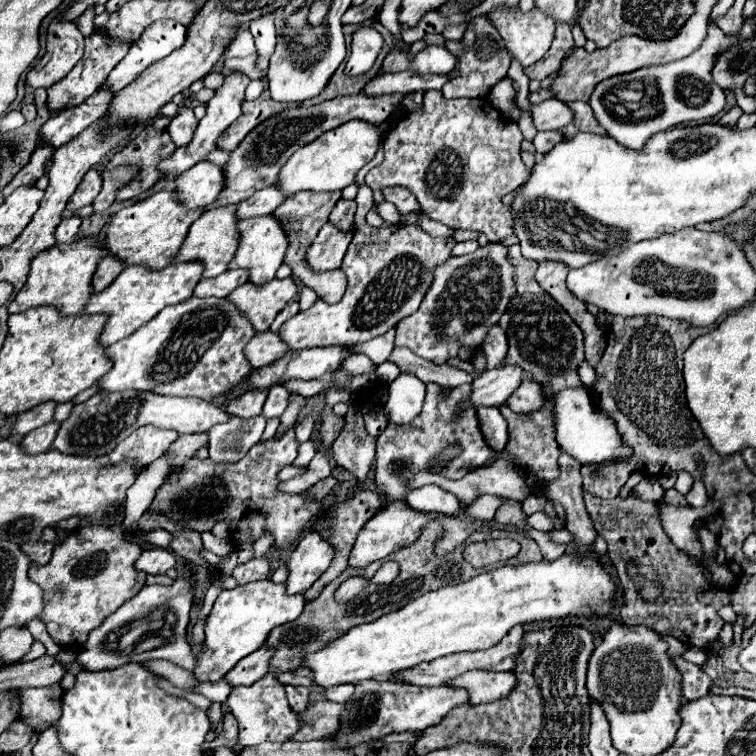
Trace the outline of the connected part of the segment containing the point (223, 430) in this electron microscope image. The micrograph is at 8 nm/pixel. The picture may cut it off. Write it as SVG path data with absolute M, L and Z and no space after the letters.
M234 417L230 423L216 425L208 431L210 437L210 459L236 461L242 459L252 445L262 439L264 417L240 419Z

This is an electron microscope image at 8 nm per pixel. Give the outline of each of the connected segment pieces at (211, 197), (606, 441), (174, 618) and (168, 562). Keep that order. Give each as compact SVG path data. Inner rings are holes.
M200 161L180 179L176 179L176 191L180 193L180 201L186 207L204 207L212 205L216 197L226 187L226 175L224 169L210 161Z
M584 387L582 389L566 389L566 391L558 393L556 397L550 395L550 399L554 401L558 445L566 453L570 453L574 459L578 459L580 463L600 465L600 463L604 463L608 459L630 457L632 449L624 447L624 443L620 441L620 435L616 431L614 421L600 413L596 403L590 399L588 389L584 389Z
M176 579L168 587L146 585L138 595L134 595L122 607L118 607L112 615L108 615L100 627L90 631L76 661L88 671L100 671L100 669L114 669L118 665L134 663L134 661L168 659L192 671L196 667L196 657L186 635L186 627L190 623L192 597L194 597L192 585L186 579ZM156 611L160 619L158 625L156 621L152 621L152 615ZM150 643L158 643L158 647L150 647Z
M146 547L138 557L138 561L134 563L138 571L152 575L164 575L174 565L176 565L176 555L170 549L162 549L162 547Z

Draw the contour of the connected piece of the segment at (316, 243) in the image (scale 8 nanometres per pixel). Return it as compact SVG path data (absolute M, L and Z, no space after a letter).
M326 223L308 249L308 263L312 263L312 267L318 271L338 269L352 239L354 229L342 231L332 223Z

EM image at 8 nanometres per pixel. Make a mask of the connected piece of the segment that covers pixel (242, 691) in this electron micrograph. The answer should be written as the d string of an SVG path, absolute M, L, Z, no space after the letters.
M266 673L262 679L258 679L250 687L236 687L236 689L232 689L232 693L228 695L226 703L228 703L232 715L236 717L238 725L240 725L240 739L238 739L238 743L242 747L254 747L254 745L262 745L266 741L286 743L304 725L300 713L290 709L290 703L288 703L288 697L286 697L286 689L278 681L276 673Z

